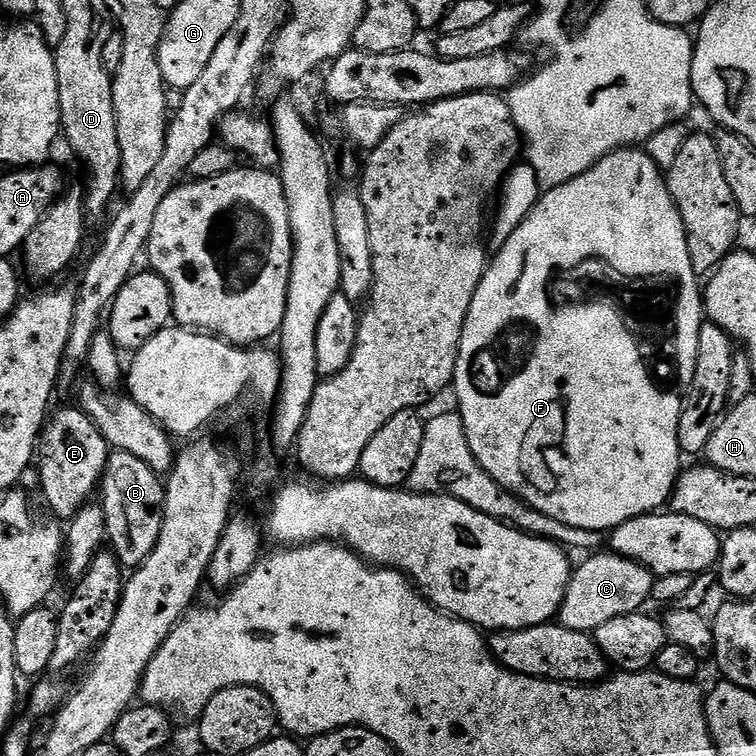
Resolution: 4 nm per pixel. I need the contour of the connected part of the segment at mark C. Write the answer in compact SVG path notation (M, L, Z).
M600 550L589 555L573 571L568 589L558 613L558 622L570 630L595 634L598 626L622 614L634 614L652 600L652 572L637 560L618 556L611 550Z

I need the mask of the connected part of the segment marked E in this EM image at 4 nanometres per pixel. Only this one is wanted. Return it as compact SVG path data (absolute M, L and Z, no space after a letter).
M79 407L64 408L49 415L38 441L38 464L40 460L40 488L44 491L44 500L57 521L72 521L97 495L109 455L106 438Z

